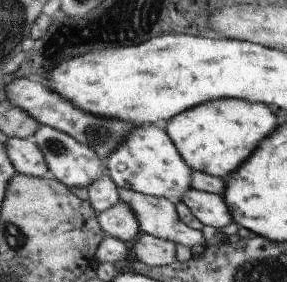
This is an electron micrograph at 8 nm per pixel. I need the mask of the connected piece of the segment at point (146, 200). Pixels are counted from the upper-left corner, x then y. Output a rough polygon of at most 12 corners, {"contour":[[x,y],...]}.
{"contour":[[113,187],[144,234],[176,245],[203,245],[164,197]]}

